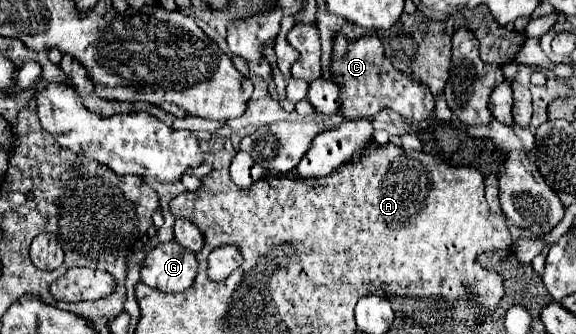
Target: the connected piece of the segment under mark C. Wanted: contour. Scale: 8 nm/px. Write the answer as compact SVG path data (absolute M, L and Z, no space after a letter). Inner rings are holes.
M335 35L329 71L333 81L341 87L341 113L347 121L373 117L381 109L395 109L405 119L423 121L435 109L435 97L429 87L397 71L385 57L383 43L377 35L365 35L353 43L349 43L343 35Z

